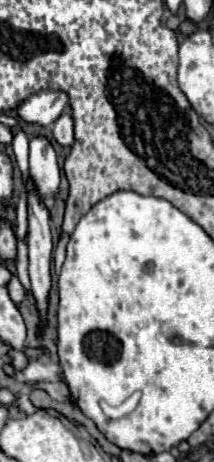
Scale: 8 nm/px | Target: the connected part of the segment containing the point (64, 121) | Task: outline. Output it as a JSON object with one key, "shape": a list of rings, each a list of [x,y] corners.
{"shape":[[[63,111],[59,115],[59,119],[55,121],[55,125],[53,125],[53,139],[61,147],[73,145],[73,119],[69,117],[69,111]]]}

